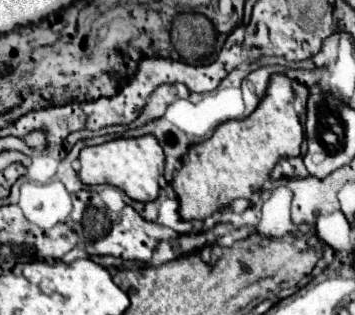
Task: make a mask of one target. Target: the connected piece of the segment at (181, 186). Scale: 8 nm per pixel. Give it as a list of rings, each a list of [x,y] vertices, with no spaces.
[[[271,74],[269,86],[265,96],[259,100],[257,108],[251,112],[251,116],[243,120],[229,120],[221,124],[209,140],[199,142],[199,146],[191,144],[187,152],[187,160],[183,168],[175,174],[173,178],[173,190],[177,192],[179,198],[179,214],[183,220],[205,220],[213,212],[217,212],[223,206],[223,196],[225,196],[225,208],[235,200],[235,198],[251,198],[251,188],[253,186],[263,186],[273,170],[273,166],[279,162],[283,156],[297,156],[299,146],[303,142],[303,126],[299,122],[299,116],[293,108],[295,92],[291,86],[291,78],[285,74]]]

